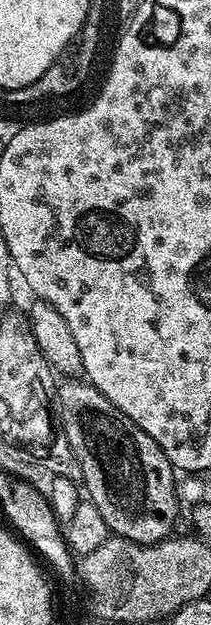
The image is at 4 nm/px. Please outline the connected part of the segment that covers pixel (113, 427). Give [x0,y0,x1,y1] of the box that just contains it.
[56,379,180,545]

